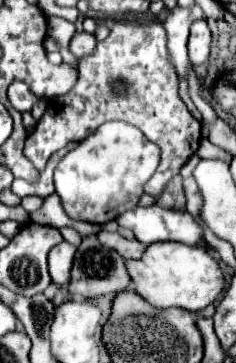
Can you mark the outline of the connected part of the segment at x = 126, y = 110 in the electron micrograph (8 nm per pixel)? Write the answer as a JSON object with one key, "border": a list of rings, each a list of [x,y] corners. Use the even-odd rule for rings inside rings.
{"border":[[[118,22],[114,24],[114,28],[110,30],[108,38],[104,42],[98,42],[94,54],[84,56],[78,60],[78,70],[80,70],[80,78],[76,82],[76,86],[66,94],[60,96],[58,100],[54,100],[52,104],[48,104],[44,116],[40,118],[40,122],[36,124],[36,128],[28,134],[26,138],[26,148],[24,154],[26,158],[38,168],[44,170],[48,158],[64,148],[70,142],[80,142],[84,140],[88,134],[96,132],[98,126],[102,126],[108,120],[122,120],[128,124],[134,124],[136,128],[142,130],[142,134],[156,142],[162,150],[162,160],[160,166],[156,170],[156,174],[148,180],[148,184],[144,186],[144,192],[150,196],[160,194],[160,190],[164,190],[164,186],[180,172],[180,168],[186,164],[186,160],[198,150],[200,144],[200,122],[192,118],[192,114],[188,112],[186,104],[180,100],[178,96],[178,76],[174,72],[174,66],[168,60],[166,54],[166,32],[162,24],[148,24],[148,26],[134,26],[134,24],[126,24],[126,22]],[[122,80],[130,86],[130,96],[120,98],[112,92],[112,82]]]}

